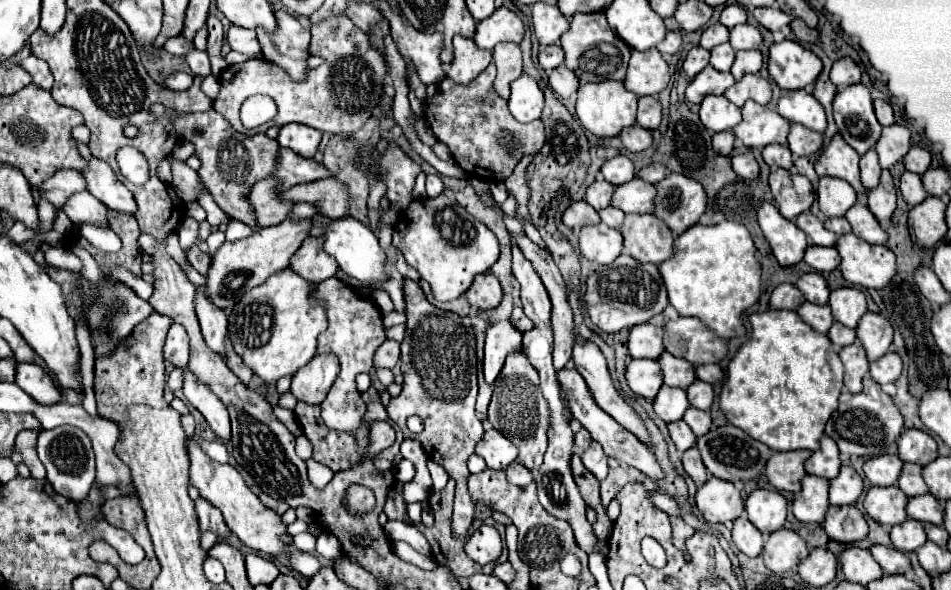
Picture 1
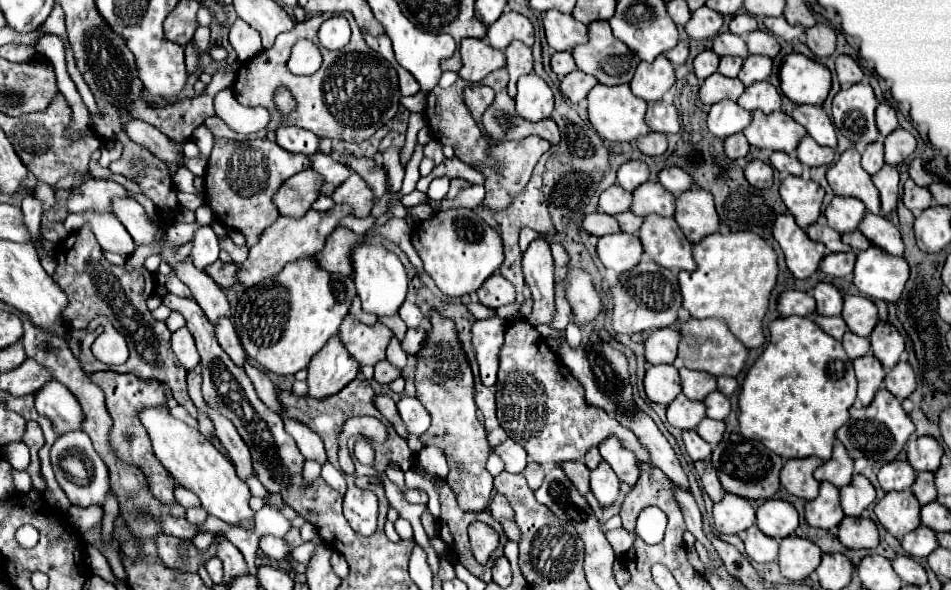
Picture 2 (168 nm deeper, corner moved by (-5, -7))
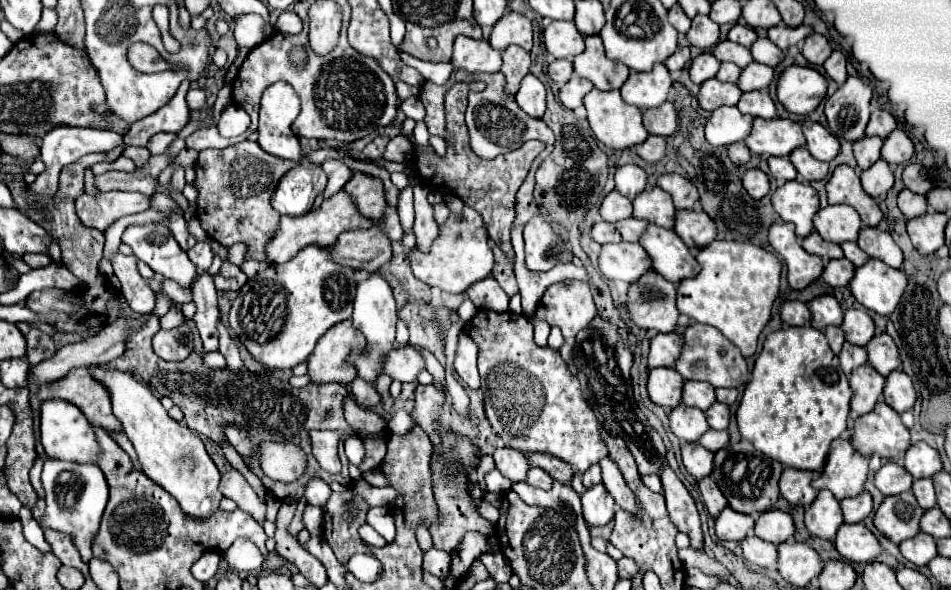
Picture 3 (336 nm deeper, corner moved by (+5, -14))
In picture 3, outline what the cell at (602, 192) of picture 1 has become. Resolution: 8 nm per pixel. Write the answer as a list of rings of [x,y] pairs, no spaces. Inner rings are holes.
[[[617,190],[609,192],[605,198],[603,198],[603,204],[599,208],[599,214],[605,222],[617,222],[617,220],[623,220],[623,218],[629,218],[633,212],[633,206],[631,206],[631,200],[621,196]]]

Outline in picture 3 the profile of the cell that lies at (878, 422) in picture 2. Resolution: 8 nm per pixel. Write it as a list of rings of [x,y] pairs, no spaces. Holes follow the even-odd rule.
[[[883,400],[877,402],[877,406],[869,412],[869,414],[863,414],[859,416],[855,422],[853,422],[853,428],[851,428],[851,436],[849,436],[849,442],[853,446],[855,452],[863,454],[863,456],[881,456],[885,460],[895,460],[899,458],[901,452],[905,452],[909,446],[911,446],[911,440],[909,440],[909,430],[903,426],[899,414],[887,406]]]

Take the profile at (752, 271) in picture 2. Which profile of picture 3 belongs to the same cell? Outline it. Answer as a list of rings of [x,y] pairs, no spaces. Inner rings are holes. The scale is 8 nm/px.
[[[713,240],[705,246],[697,256],[701,272],[695,278],[685,278],[679,282],[677,288],[677,310],[701,324],[715,326],[729,342],[733,342],[741,354],[753,356],[757,350],[757,340],[765,324],[771,316],[771,304],[779,294],[779,276],[781,276],[781,262],[775,254],[751,244],[751,242],[737,242],[737,240]]]

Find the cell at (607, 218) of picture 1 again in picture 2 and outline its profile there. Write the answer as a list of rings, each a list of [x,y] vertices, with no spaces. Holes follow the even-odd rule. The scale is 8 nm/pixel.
[[[625,211],[625,213],[617,215],[617,221],[619,221],[619,225],[621,225],[621,229],[625,233],[637,233],[639,227],[641,227],[641,223],[643,223],[643,217],[633,215],[631,211]]]

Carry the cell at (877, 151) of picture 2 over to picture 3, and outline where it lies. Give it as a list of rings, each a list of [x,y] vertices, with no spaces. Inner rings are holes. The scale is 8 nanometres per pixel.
[[[861,138],[861,142],[853,144],[853,152],[857,158],[857,166],[859,170],[867,170],[869,166],[873,166],[879,160],[879,152],[881,152],[881,138]]]

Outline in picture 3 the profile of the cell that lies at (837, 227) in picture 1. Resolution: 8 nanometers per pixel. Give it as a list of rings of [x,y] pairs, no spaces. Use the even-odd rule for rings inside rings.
[[[843,242],[841,248],[845,252],[845,258],[851,260],[855,266],[861,266],[861,264],[865,264],[869,260],[869,256],[857,246],[857,242]]]

